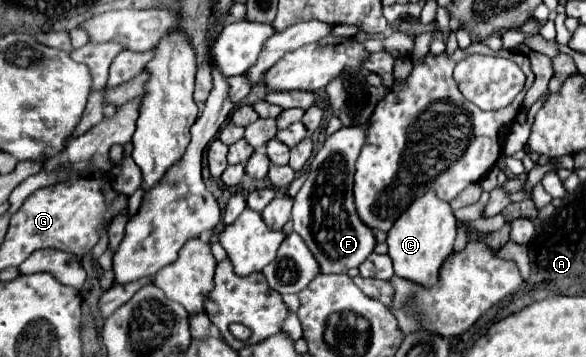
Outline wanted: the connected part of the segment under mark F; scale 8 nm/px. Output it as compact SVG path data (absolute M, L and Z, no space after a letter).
M369 122L361 126L343 126L327 136L321 150L309 164L309 176L293 202L293 230L305 240L315 256L321 274L343 274L357 268L375 248L375 234L357 220L353 204L355 160L365 144Z

